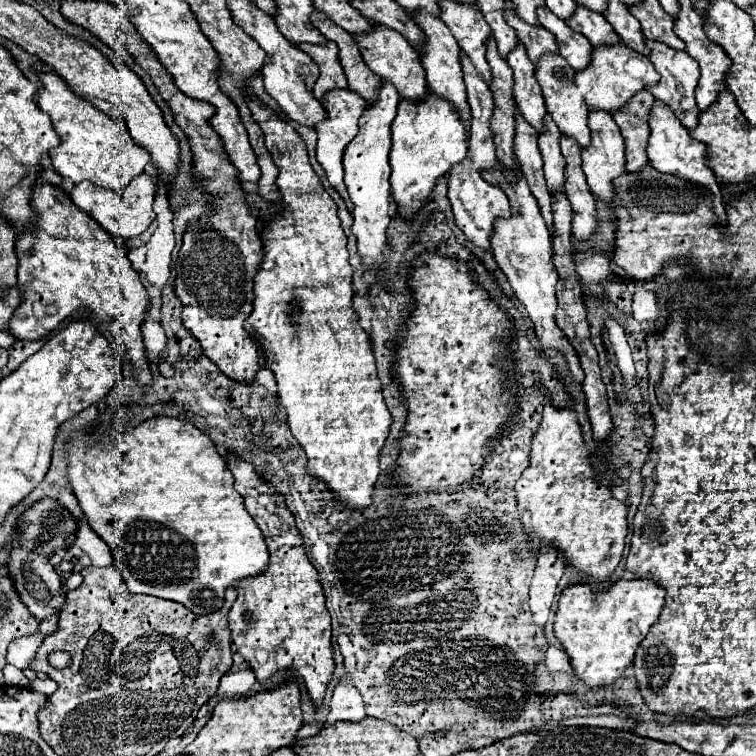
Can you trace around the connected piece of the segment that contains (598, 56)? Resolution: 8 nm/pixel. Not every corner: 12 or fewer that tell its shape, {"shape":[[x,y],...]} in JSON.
{"shape":[[599,45],[575,83],[613,113],[659,81],[649,57]]}

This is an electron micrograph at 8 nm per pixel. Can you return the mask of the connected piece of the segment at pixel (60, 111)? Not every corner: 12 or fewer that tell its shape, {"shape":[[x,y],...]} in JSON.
{"shape":[[55,73],[39,107],[61,143],[49,155],[75,185],[121,191],[145,171],[123,119]]}

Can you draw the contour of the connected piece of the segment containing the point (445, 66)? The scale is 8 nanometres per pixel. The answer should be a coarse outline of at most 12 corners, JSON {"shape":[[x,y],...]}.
{"shape":[[411,15],[425,31],[427,85],[469,127],[459,49],[441,19]]}

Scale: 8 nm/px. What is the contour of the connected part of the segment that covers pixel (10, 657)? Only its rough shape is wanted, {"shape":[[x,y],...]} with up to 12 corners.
{"shape":[[39,631],[19,637],[7,649],[7,661],[27,669],[43,643]]}

